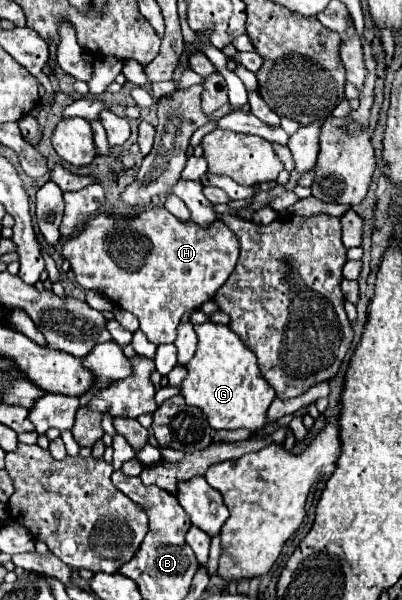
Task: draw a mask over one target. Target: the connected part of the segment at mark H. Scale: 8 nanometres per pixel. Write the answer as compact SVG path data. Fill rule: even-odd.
M164 206L148 208L134 218L110 218L108 222L106 212L100 212L62 242L62 256L70 262L76 282L86 290L96 290L108 296L116 306L136 314L136 318L140 320L140 330L154 344L174 342L180 318L214 298L218 286L222 286L232 274L238 252L238 238L220 218L204 230L194 222L180 222ZM208 284L214 284L214 288L210 290Z

